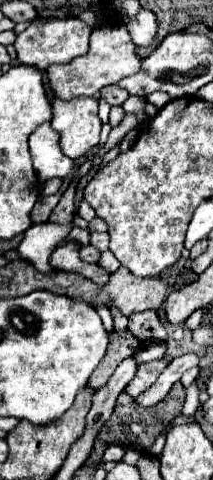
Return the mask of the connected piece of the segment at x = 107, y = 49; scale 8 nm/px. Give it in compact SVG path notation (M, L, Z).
M104 25L96 27L90 37L90 49L86 55L80 55L78 59L66 63L66 65L50 65L46 69L50 87L56 97L70 101L74 97L96 97L98 91L104 85L114 85L120 79L132 75L138 71L138 65L142 59L134 51L134 43L130 39L130 33L124 25Z

